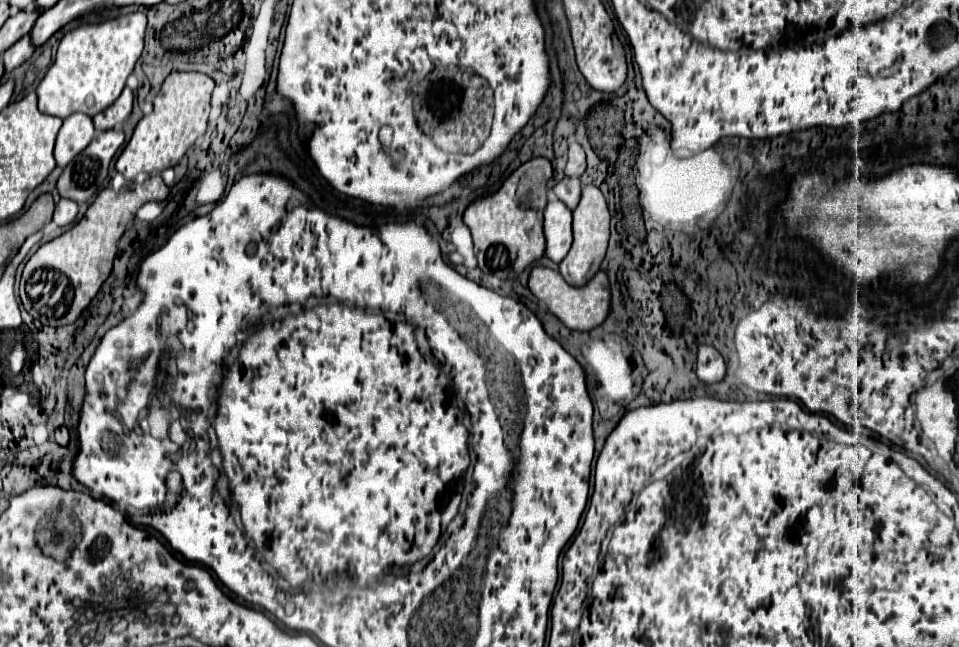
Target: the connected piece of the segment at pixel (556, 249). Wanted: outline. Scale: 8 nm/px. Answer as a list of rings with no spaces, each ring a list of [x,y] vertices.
[[[560,199],[548,201],[544,209],[546,255],[560,263],[572,247],[572,211]]]

